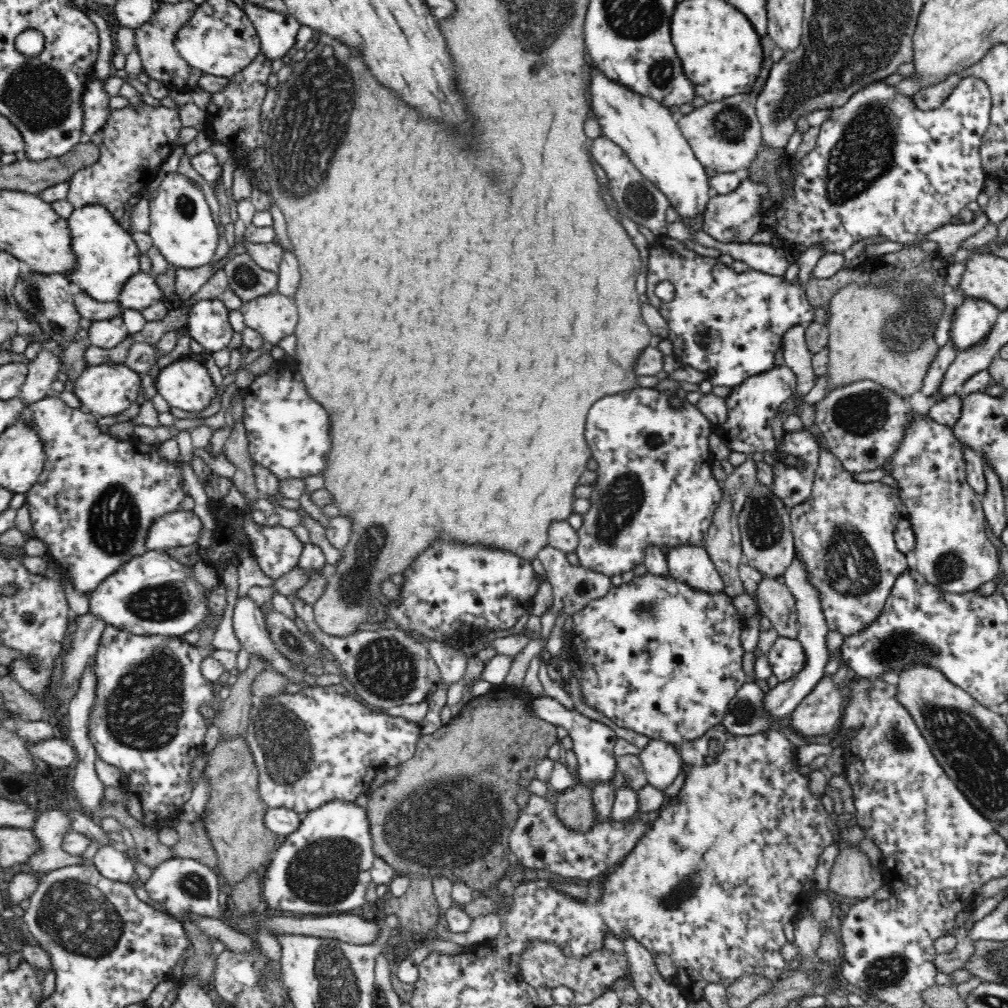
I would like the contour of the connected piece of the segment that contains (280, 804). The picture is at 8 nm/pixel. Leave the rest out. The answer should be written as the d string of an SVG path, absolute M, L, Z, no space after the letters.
M341 683L305 687L296 694L260 698L252 696L245 740L256 758L258 790L269 808L285 808L299 815L332 801L353 803L362 793L368 794L370 783L380 770L399 767L416 752L420 727L400 716L391 716L370 708Z

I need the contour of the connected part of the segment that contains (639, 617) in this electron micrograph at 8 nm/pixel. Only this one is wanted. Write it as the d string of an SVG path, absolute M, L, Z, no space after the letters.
M647 573L645 576L635 576L629 583L622 583L618 587L612 586L606 596L593 600L586 608L573 616L574 628L571 631L569 646L571 646L571 655L581 666L580 698L590 708L604 714L620 728L628 728L628 730L645 734L650 739L662 739L662 741L674 745L678 756L681 756L681 744L684 741L695 741L704 736L708 729L721 724L730 701L748 681L742 669L744 649L740 636L743 620L736 611L732 598L726 593L696 591L696 589L690 588L690 585L677 582L671 576L663 577Z

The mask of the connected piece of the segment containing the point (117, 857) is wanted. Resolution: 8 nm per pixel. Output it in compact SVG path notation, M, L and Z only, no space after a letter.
M114 845L101 846L93 857L93 864L100 875L107 879L128 883L134 874L134 864L126 853L114 848Z

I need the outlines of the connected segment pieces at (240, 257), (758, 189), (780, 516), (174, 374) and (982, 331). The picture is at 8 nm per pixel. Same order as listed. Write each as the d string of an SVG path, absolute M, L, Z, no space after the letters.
M246 252L236 254L226 262L224 269L228 288L244 303L277 290L277 273L260 268Z
M745 178L730 194L713 194L704 212L703 231L722 243L750 243L750 237L763 229L760 198L768 195L766 184L755 184Z
M759 482L739 514L739 531L744 561L760 571L763 578L781 580L786 569L796 558L791 528L791 518L787 506L769 487Z
M175 361L159 370L154 386L169 406L200 412L216 396L208 370L195 361Z
M966 298L955 309L949 326L949 340L958 354L980 344L996 324L1000 312L986 300Z

